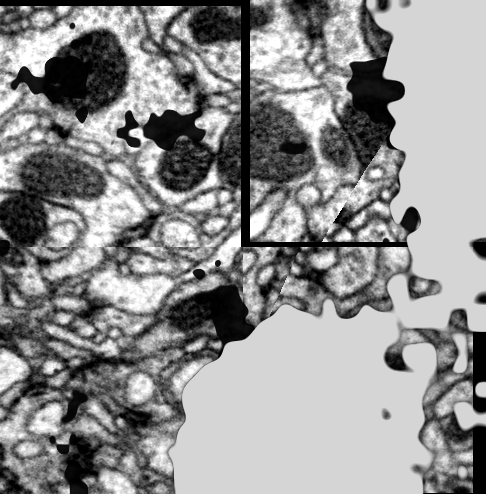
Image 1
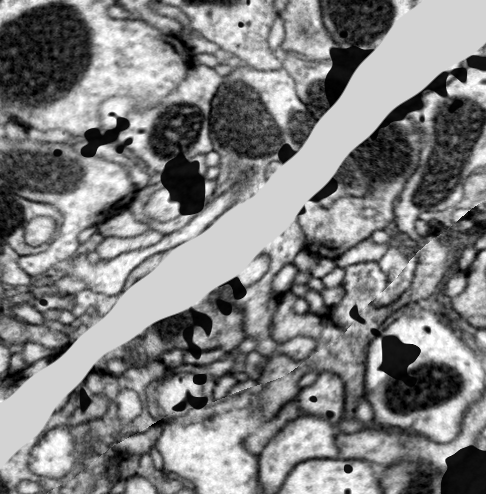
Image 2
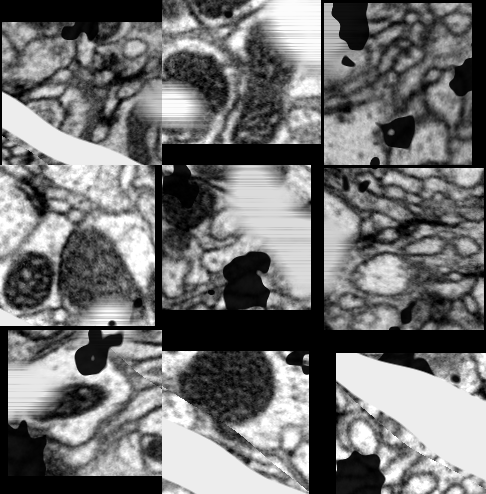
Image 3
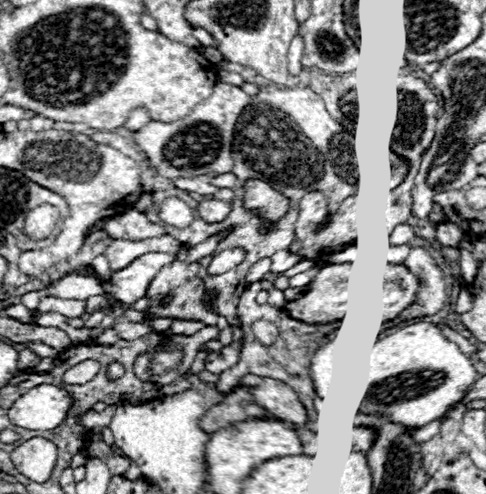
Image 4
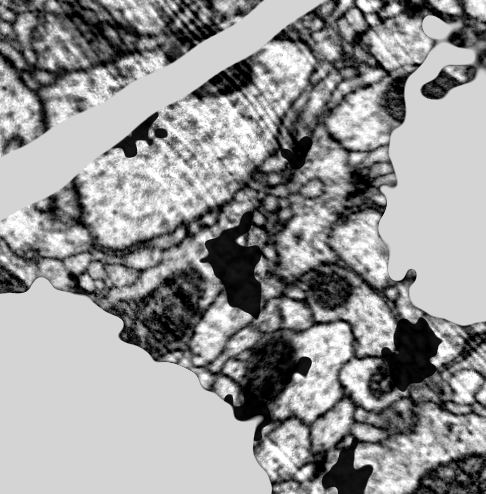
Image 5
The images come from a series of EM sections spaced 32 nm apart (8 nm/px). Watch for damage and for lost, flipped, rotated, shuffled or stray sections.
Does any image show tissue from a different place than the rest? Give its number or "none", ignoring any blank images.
5

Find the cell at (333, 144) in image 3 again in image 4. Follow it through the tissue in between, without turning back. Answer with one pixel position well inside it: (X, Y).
(160, 437)

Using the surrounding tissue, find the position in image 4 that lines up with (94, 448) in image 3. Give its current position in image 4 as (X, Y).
(438, 426)

